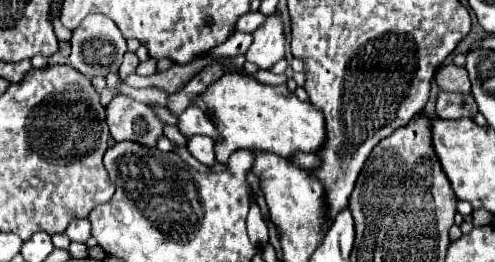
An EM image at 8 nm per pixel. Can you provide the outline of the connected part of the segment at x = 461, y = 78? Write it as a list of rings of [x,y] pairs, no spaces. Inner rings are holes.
[[[453,62],[441,64],[437,68],[435,82],[437,82],[439,90],[445,90],[445,92],[463,92],[463,94],[469,94],[469,90],[471,90],[471,82],[469,82],[467,70],[455,66]]]

